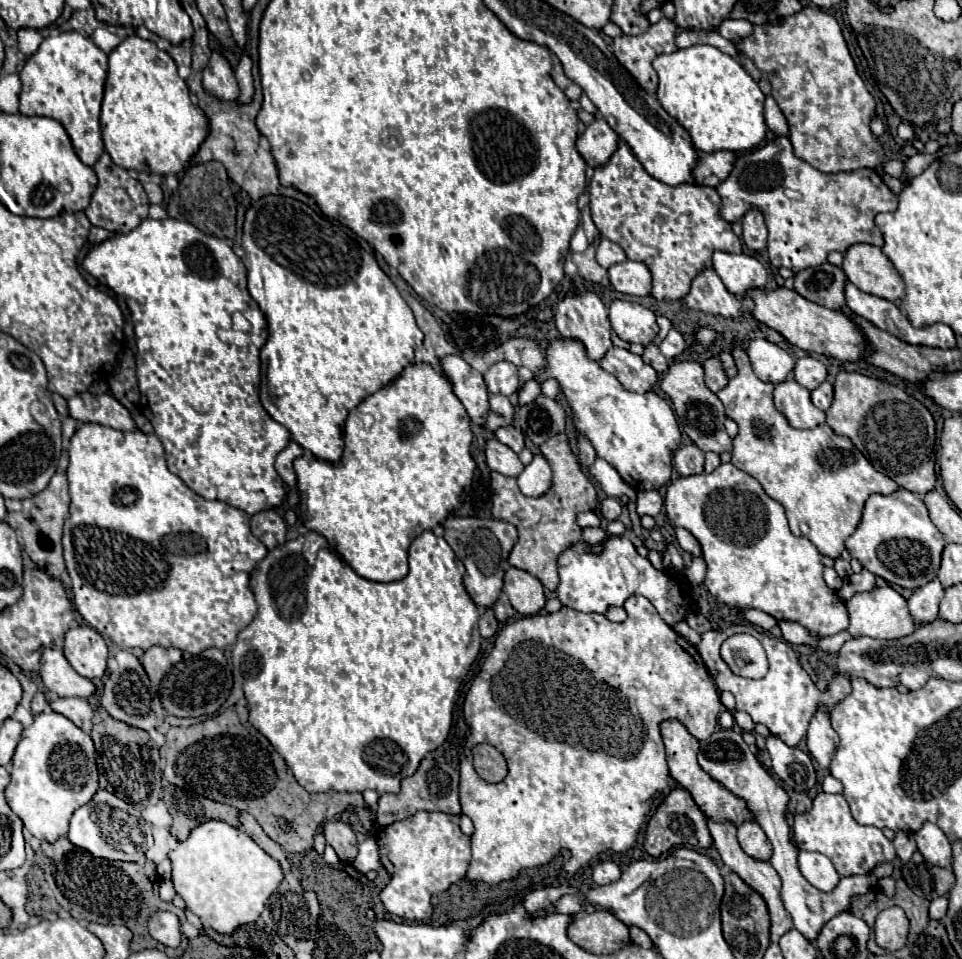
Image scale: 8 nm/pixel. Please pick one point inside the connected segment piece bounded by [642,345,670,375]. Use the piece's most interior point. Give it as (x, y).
(652, 356)

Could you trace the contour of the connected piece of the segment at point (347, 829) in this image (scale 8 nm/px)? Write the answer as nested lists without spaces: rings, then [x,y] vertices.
[[[328,821],[324,825],[326,843],[330,843],[342,863],[352,863],[358,855],[358,841],[352,827],[344,821]]]

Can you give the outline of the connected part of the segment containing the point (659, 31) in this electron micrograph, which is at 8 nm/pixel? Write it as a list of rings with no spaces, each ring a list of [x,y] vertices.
[[[664,17],[642,35],[616,37],[612,47],[616,59],[620,59],[620,63],[636,77],[642,89],[654,93],[658,87],[658,75],[652,67],[652,61],[662,53],[674,53],[678,49],[674,39],[676,25]]]

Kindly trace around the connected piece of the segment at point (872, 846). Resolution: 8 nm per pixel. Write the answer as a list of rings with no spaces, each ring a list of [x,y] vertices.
[[[818,793],[814,797],[812,809],[808,813],[798,813],[794,817],[794,839],[796,847],[802,851],[818,851],[824,853],[836,867],[836,871],[844,875],[864,875],[864,871],[872,871],[880,861],[894,861],[896,851],[890,839],[884,837],[878,827],[864,827],[854,821],[850,807],[844,795],[828,795]]]

